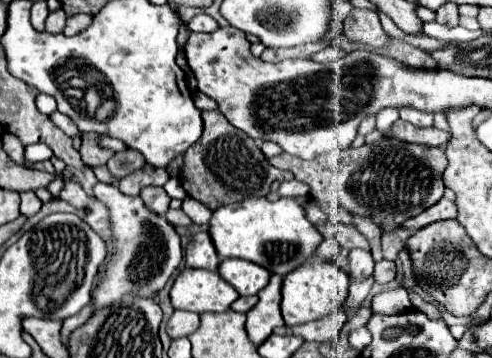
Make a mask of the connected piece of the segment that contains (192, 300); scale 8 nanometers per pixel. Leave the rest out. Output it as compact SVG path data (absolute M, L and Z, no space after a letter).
M185 267L171 287L173 307L193 313L227 311L237 297L239 293L235 287L231 287L231 283L227 283L217 271L209 269Z

